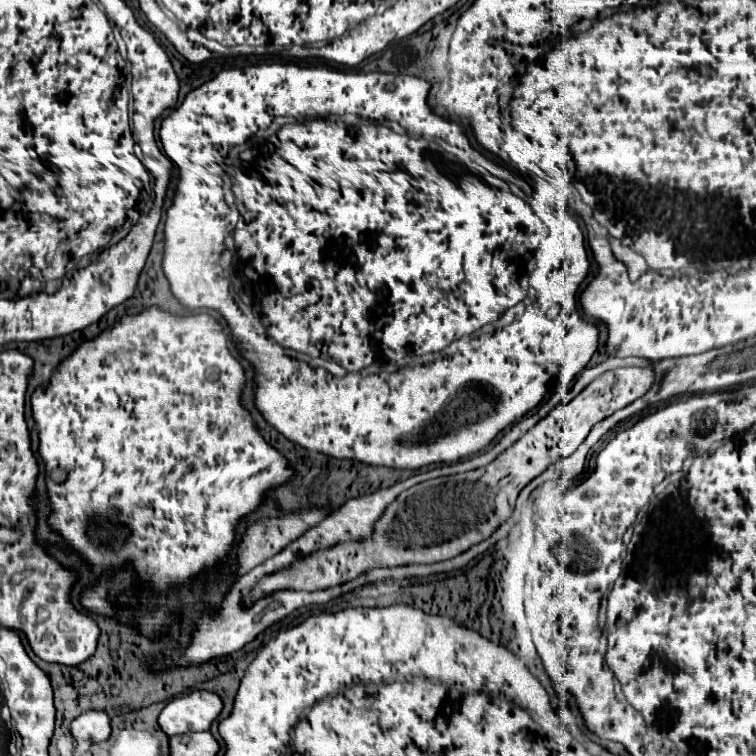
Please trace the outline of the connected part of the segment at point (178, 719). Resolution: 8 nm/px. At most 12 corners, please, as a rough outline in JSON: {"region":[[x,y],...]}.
{"region":[[216,692],[174,698],[158,724],[168,736],[204,732],[224,704]]}

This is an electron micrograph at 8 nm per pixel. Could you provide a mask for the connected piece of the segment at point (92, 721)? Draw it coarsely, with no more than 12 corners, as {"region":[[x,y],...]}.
{"region":[[88,710],[72,722],[78,742],[104,742],[112,734],[104,710]]}

